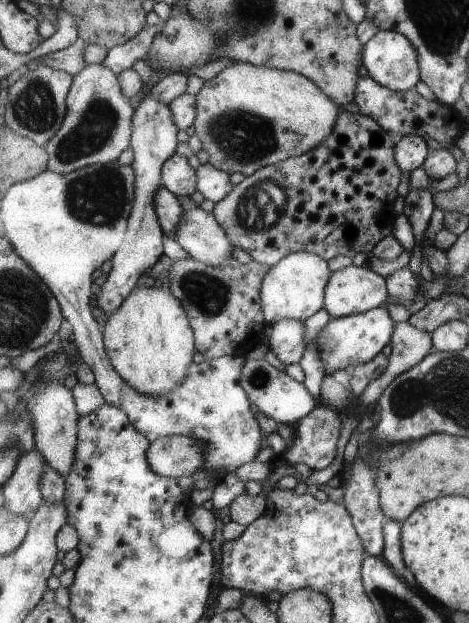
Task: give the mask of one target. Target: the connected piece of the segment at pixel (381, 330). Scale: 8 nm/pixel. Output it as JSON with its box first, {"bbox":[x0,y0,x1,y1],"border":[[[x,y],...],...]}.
{"bbox":[315,305,396,376],"border":[[[386,305],[361,314],[350,314],[334,318],[323,330],[318,331],[315,339],[317,350],[325,363],[325,372],[329,376],[342,374],[349,366],[357,366],[372,361],[379,353],[391,343],[396,321],[391,316]]]}

